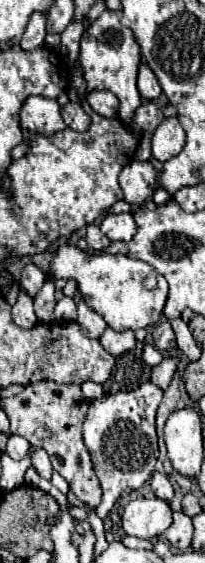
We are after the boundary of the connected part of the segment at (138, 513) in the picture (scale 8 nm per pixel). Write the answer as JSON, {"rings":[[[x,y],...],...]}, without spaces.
{"rings":[[[133,498],[121,516],[125,534],[155,540],[171,526],[171,508],[159,498]]]}

